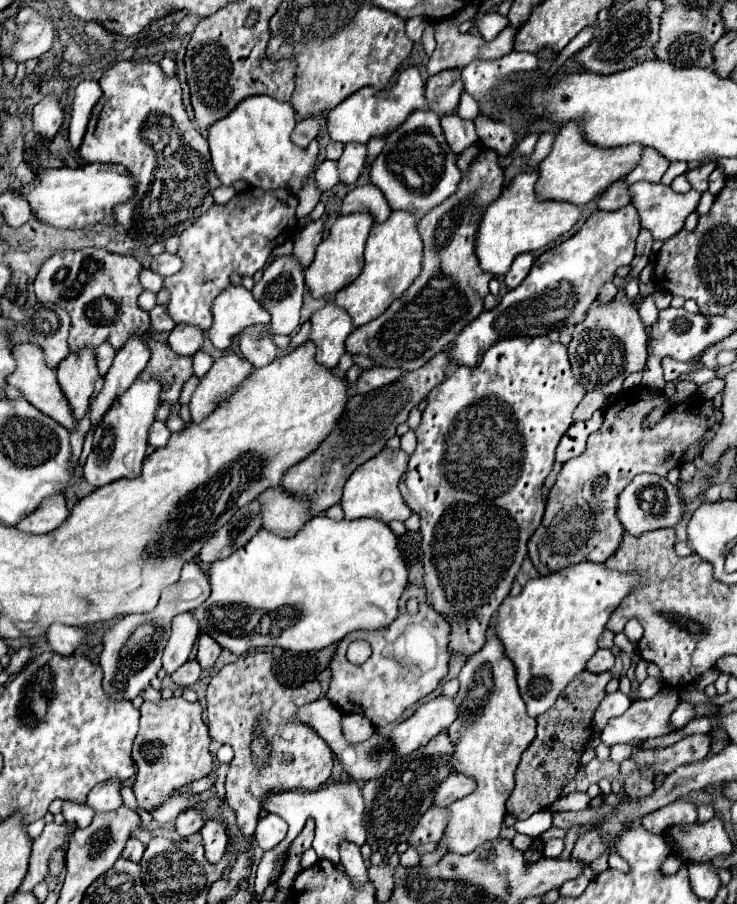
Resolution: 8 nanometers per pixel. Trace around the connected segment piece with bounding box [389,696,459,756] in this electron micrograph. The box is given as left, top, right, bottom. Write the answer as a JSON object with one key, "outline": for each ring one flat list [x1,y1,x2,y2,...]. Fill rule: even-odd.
{"outline":[[437,696,425,704,421,704,411,718,401,722,397,728,391,730,393,742,397,744,397,752,401,756,425,746,431,738,435,738,441,730,451,726,457,720,459,706,455,698]]}

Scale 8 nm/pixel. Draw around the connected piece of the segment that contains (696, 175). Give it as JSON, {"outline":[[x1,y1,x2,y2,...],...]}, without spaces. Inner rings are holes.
{"outline":[[701,164,693,170,687,172,687,180,693,186,693,190,697,192,705,192,707,190,707,182,709,182,709,174,717,168,717,164]]}

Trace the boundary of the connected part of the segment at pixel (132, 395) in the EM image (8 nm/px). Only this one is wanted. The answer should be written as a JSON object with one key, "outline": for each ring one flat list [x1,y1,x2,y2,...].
{"outline":[[137,378,121,396,115,398,111,408,105,412,101,422,93,432,93,448,83,466,83,478,95,488,109,484,119,478,137,476,141,470,141,460,145,458,149,428,155,422,155,412,161,404,161,382,157,378,141,380]]}

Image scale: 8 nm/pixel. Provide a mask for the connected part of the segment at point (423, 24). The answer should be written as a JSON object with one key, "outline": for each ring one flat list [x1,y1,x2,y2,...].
{"outline":[[415,16,415,18,409,18,407,20,407,36,413,40,413,42,421,42,421,34,423,30,427,28,427,20,421,18,421,16]]}

